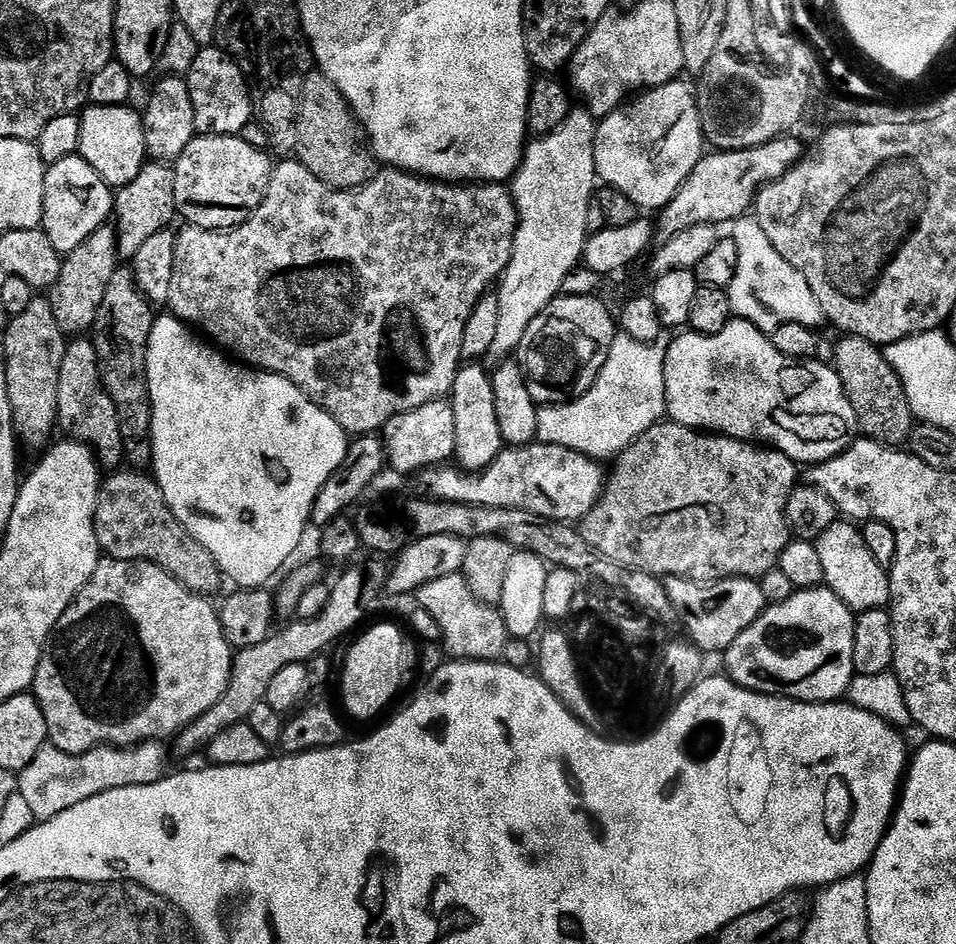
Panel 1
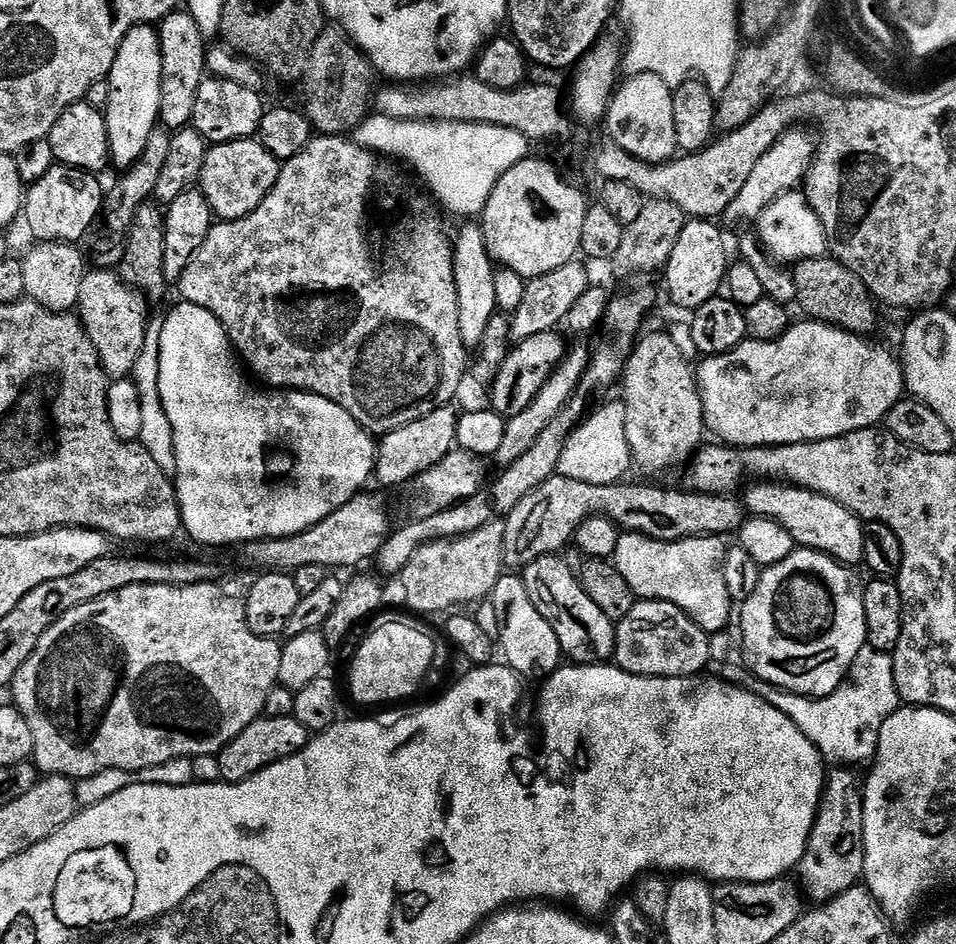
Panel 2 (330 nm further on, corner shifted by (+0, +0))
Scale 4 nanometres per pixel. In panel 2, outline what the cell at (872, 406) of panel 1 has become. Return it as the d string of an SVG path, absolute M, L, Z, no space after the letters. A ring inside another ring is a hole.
M831 255L801 260L791 269L794 286L797 287L795 303L800 306L807 319L819 320L822 324L832 324L844 328L858 336L871 337L876 328L876 308L867 286L846 266L842 266Z

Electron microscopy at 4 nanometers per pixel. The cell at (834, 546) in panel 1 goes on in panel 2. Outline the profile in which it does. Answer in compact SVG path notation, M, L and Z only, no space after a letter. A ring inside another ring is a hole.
M756 482L745 496L742 503L752 516L765 516L777 520L786 530L790 530L790 538L796 540L802 548L812 548L815 552L825 552L835 560L849 566L859 565L864 559L864 524L859 516L854 515L846 506L834 502L834 498L823 496L820 492L813 492L811 488L801 488L787 482Z

